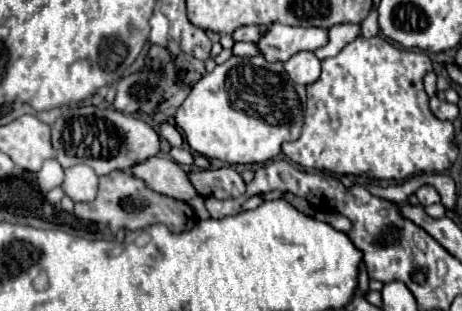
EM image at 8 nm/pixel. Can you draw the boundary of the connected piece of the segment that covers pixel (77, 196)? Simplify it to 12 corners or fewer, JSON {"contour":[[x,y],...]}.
{"contour":[[90,166],[66,168],[62,190],[74,202],[96,198],[98,176]]}

